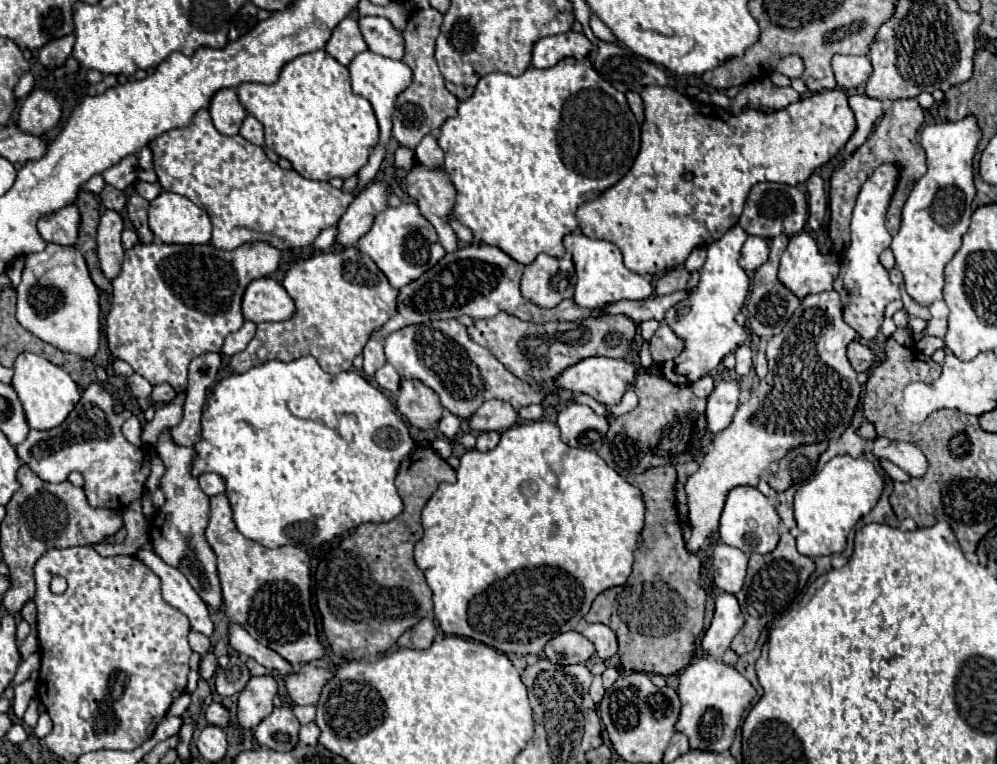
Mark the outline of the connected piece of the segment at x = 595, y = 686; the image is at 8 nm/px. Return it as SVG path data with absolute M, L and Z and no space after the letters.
M596 675L593 677L589 693L594 703L598 705L598 703L600 703L600 701L602 700L603 695L605 694L605 689L603 688L602 678L600 675Z

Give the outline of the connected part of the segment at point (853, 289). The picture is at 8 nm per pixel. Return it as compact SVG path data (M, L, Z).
M883 163L879 165L873 175L861 185L861 191L859 191L859 197L857 197L857 203L855 203L855 209L853 209L853 217L851 217L851 243L845 251L845 261L841 263L841 269L839 269L839 275L835 277L833 281L833 289L837 293L841 293L841 289L845 293L841 293L841 305L843 305L843 319L849 327L853 327L859 337L863 341L873 341L881 329L881 323L883 323L883 313L885 313L885 307L893 301L893 299L899 299L901 293L899 293L899 285L893 285L891 279L889 279L889 273L887 269L879 263L879 255L883 249L887 249L891 245L891 235L889 231L885 229L885 213L889 209L889 201L895 193L895 187L897 187L897 181L899 181L899 165L897 163Z

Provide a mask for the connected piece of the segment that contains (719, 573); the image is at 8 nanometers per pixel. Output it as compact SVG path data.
M719 543L713 549L713 581L719 589L727 593L737 593L745 583L745 571L747 571L749 557L739 551L737 547Z

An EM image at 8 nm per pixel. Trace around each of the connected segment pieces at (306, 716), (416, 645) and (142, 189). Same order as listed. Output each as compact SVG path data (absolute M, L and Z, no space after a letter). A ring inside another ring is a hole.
M295 705L295 707L293 707L293 715L299 719L301 725L311 723L311 721L315 721L315 705L307 705L307 707Z
M425 617L421 619L413 629L405 631L397 645L399 647L409 647L409 649L427 649L431 643L433 643L433 637L435 637L437 629L435 629L435 623L431 617Z
M137 181L135 183L135 189L139 191L139 195L141 197L145 197L147 201L153 201L163 189L161 189L161 185L159 185L159 181L155 181L155 183L145 183L145 181Z

